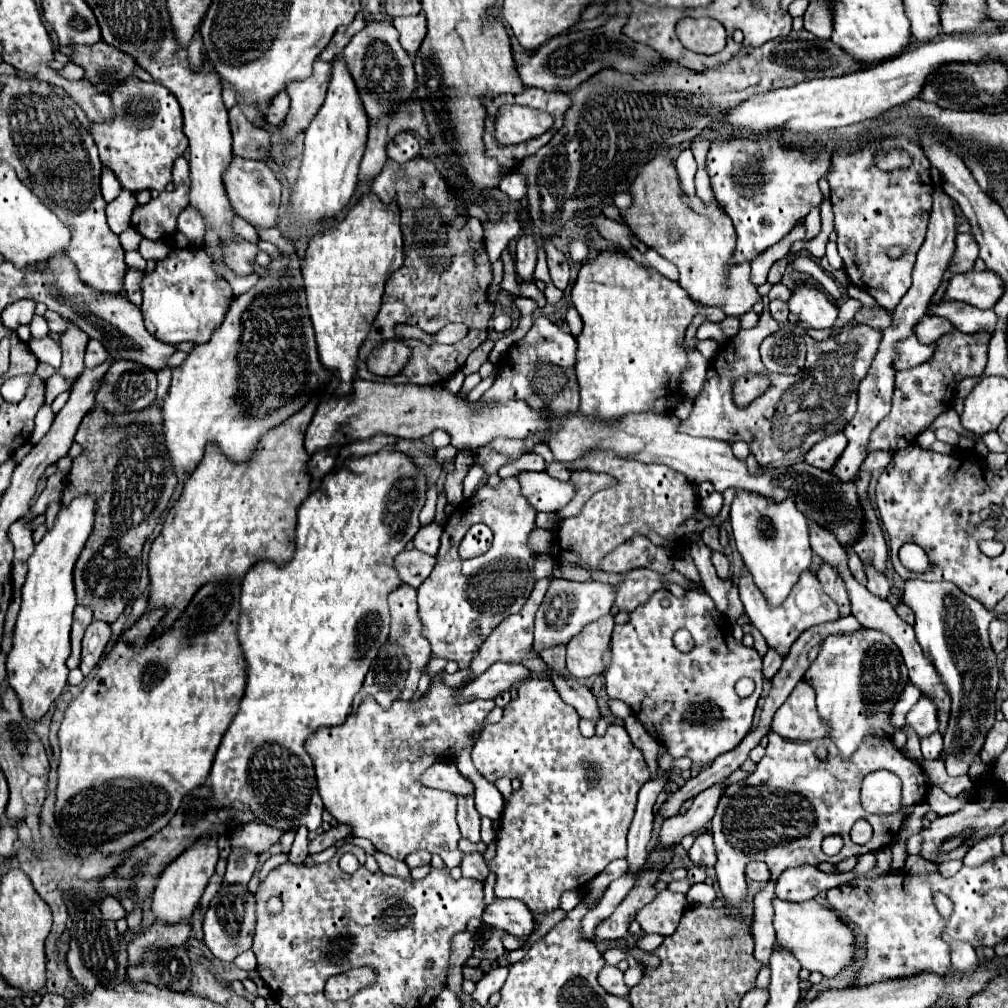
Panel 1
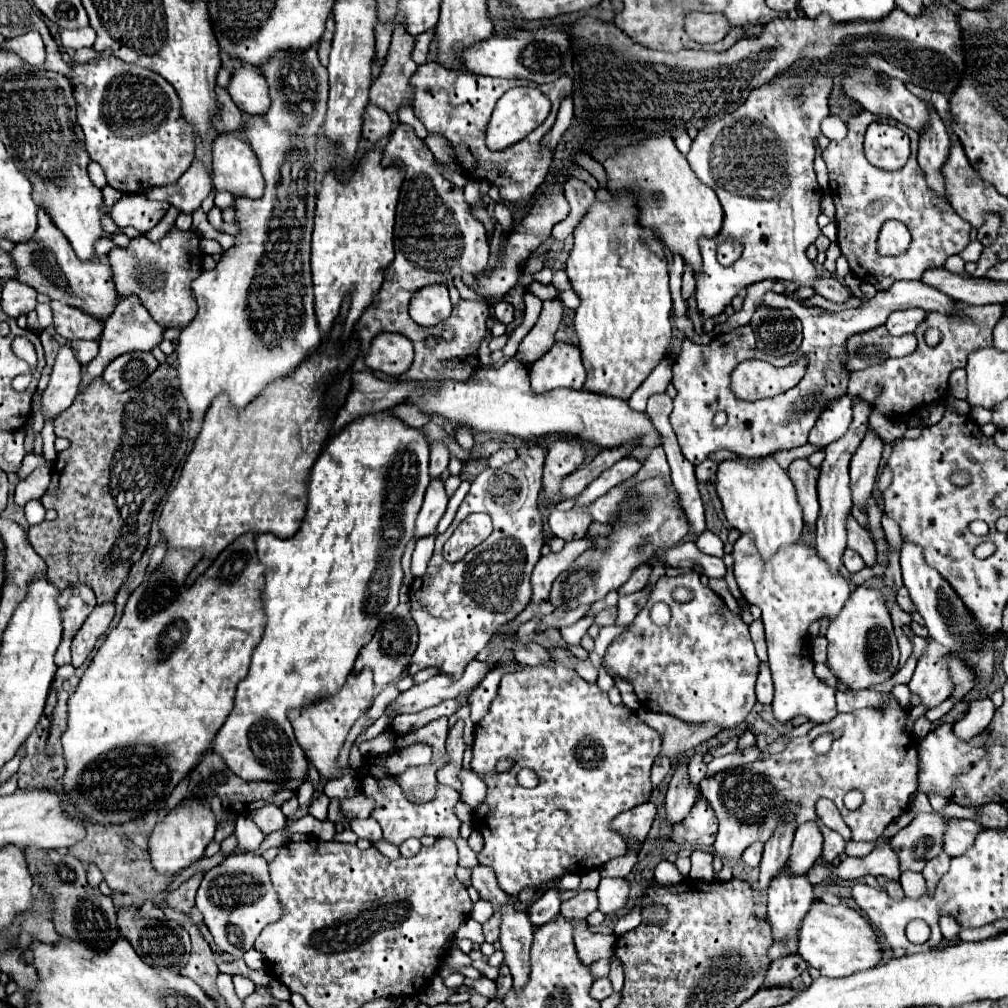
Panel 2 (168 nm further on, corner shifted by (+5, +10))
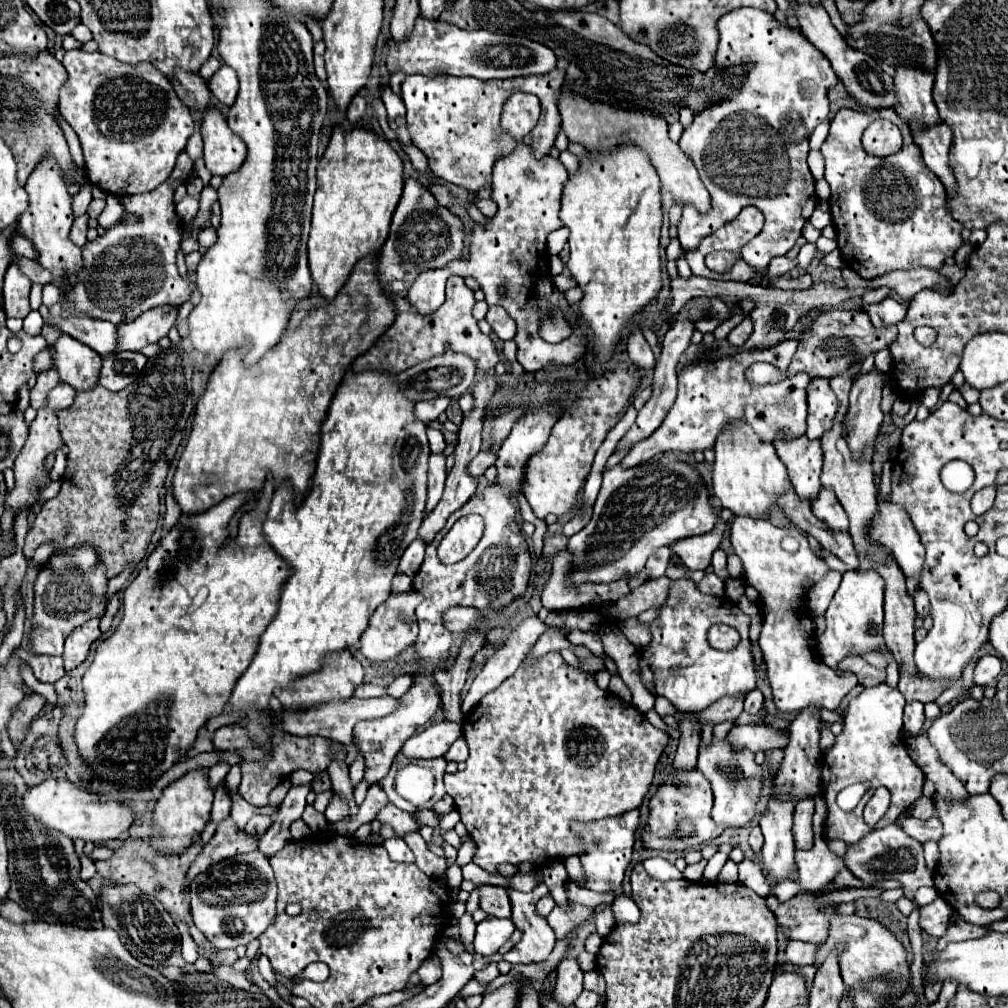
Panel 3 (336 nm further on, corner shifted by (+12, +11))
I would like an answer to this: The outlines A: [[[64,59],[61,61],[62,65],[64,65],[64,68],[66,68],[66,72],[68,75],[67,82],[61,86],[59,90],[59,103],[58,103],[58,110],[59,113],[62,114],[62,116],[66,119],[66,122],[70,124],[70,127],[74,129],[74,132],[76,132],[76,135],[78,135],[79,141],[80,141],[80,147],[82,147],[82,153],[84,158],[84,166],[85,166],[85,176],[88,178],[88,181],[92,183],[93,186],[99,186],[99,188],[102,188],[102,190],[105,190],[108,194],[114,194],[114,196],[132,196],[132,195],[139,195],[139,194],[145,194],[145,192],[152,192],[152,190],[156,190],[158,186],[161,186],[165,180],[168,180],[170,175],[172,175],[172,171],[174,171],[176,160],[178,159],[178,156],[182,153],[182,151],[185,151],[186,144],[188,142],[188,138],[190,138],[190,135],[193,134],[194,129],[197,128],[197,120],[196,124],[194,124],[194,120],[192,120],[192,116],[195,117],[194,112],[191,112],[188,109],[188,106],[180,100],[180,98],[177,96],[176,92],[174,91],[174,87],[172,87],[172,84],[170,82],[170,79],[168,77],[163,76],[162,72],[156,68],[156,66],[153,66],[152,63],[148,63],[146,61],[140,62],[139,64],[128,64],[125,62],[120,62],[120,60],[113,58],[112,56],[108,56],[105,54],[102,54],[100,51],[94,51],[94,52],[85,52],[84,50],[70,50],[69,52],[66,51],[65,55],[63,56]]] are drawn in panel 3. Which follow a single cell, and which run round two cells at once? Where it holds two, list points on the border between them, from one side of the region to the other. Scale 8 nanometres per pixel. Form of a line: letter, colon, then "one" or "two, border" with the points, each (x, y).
A: one

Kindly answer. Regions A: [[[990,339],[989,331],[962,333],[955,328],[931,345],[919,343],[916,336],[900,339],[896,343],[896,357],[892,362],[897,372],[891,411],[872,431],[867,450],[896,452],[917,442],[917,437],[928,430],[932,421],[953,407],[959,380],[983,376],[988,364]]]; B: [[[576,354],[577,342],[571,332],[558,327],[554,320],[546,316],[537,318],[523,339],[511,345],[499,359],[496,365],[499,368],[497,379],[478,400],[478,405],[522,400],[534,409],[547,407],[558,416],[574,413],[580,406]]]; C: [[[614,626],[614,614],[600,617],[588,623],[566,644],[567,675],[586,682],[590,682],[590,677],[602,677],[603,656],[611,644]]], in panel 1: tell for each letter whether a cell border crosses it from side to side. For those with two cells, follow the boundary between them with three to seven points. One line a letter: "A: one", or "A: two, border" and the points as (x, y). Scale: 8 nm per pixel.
A: two, border (935, 344), (930, 358), (910, 368), (897, 371)
B: one
C: one

